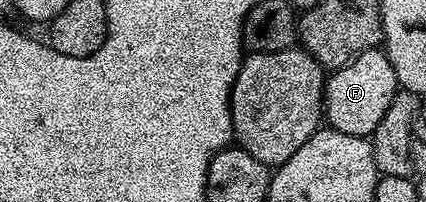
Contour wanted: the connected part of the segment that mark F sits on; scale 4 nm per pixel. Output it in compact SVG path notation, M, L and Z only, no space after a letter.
M384 48L368 49L359 54L351 63L344 65L342 69L334 69L328 74L325 82L324 120L328 128L343 131L343 135L372 138L375 127L379 127L383 115L387 115L387 107L391 107L391 99L395 99L397 92L399 92L399 86L395 67L391 67L391 59L385 54Z

